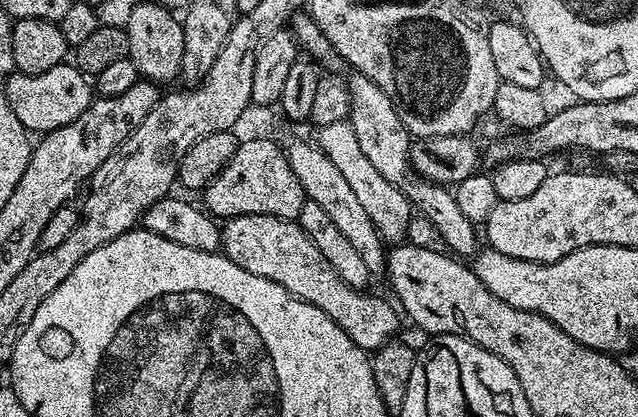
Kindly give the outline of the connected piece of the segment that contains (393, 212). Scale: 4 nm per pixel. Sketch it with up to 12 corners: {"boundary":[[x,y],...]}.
{"boundary":[[350,121],[314,142],[353,188],[384,244],[407,238],[411,202],[365,157]]}

